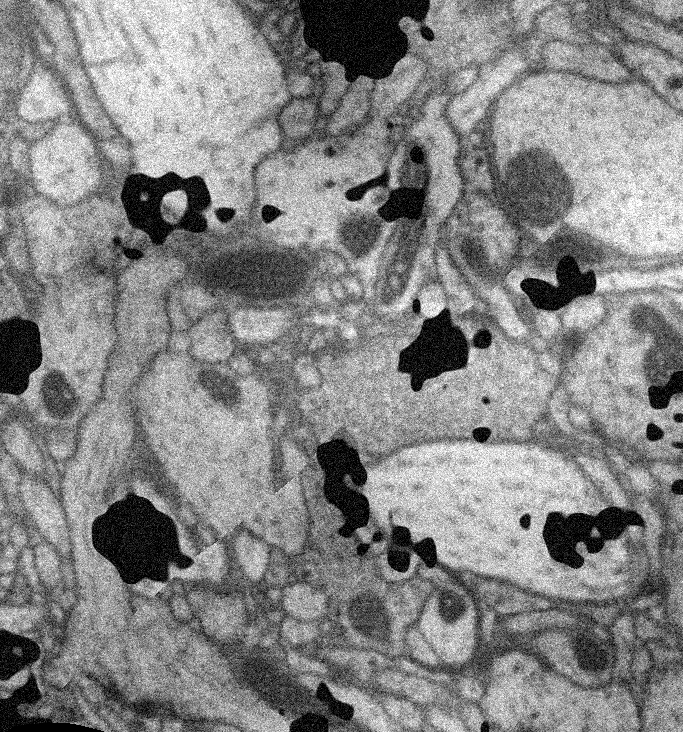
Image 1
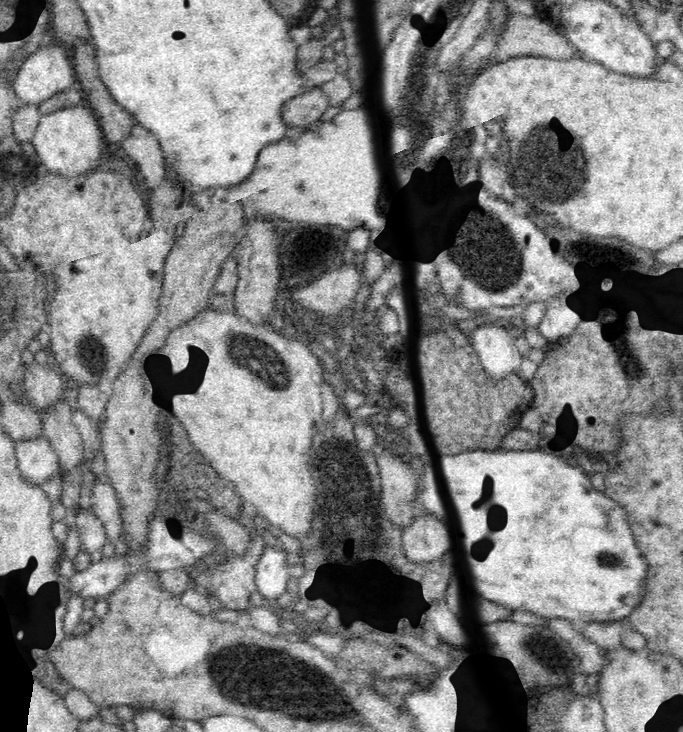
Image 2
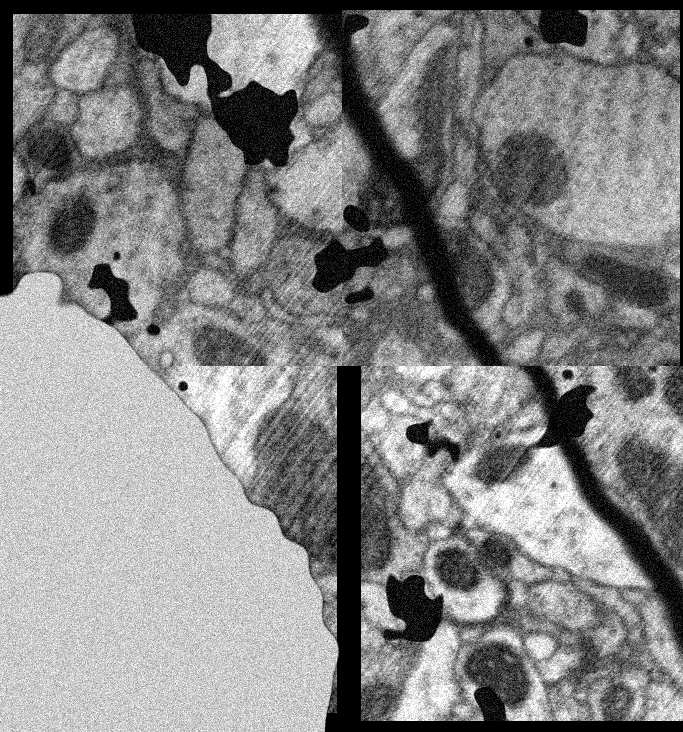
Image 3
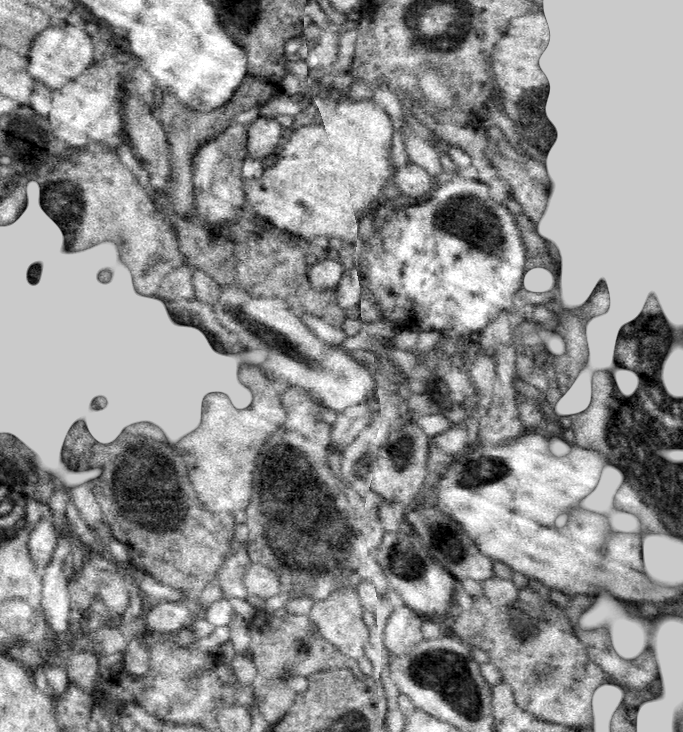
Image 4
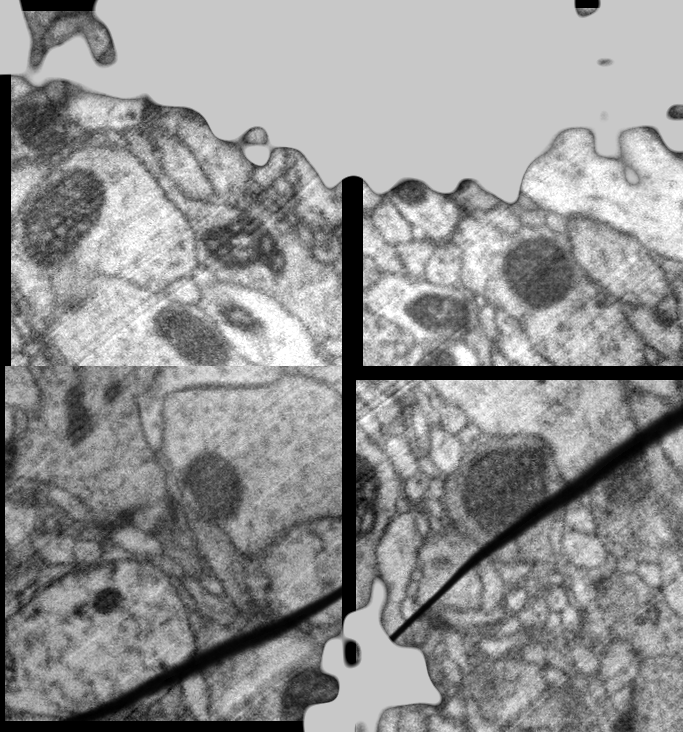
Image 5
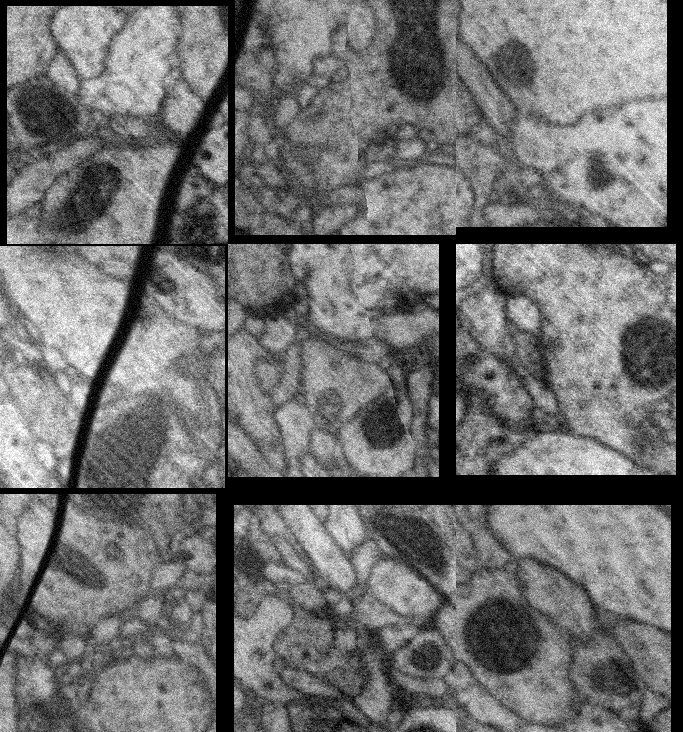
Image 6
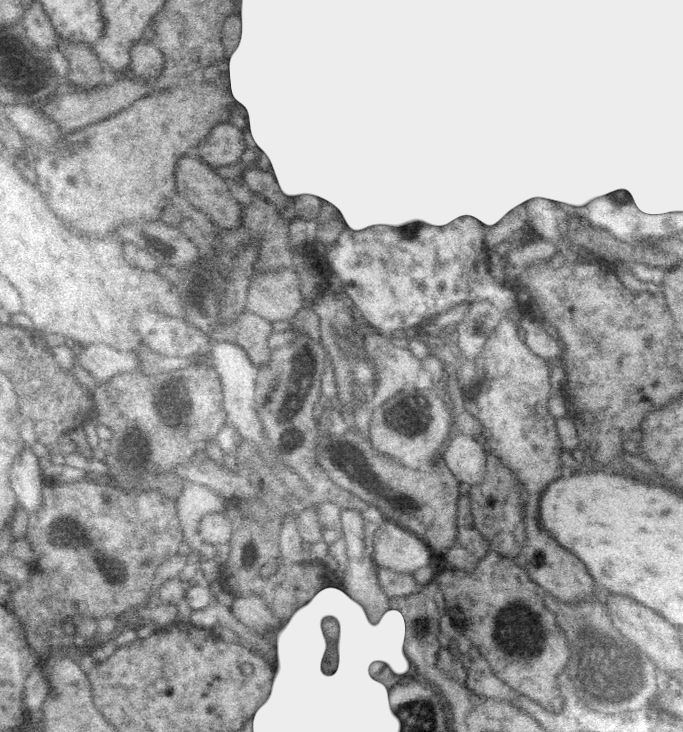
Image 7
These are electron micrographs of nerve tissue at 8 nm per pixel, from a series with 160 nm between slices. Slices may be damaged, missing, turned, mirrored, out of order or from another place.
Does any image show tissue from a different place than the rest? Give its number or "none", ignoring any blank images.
none

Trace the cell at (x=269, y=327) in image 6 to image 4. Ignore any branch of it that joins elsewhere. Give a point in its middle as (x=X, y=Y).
(x=454, y=264)

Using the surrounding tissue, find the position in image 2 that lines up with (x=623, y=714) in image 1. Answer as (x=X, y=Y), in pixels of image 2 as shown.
(x=600, y=727)

